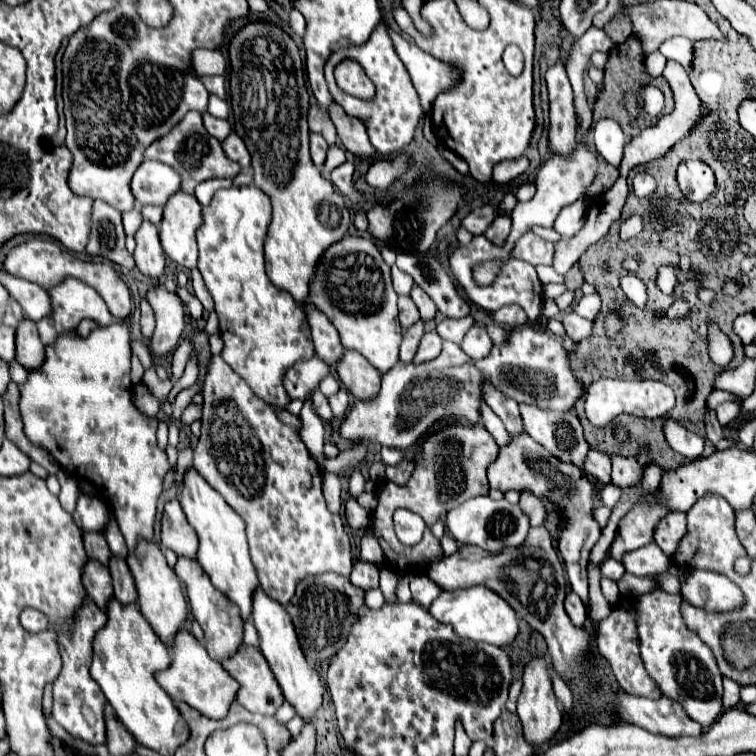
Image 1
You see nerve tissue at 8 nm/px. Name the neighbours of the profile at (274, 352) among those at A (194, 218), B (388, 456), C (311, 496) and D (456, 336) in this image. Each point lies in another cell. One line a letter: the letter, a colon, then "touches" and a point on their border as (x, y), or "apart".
A: touches (195, 236)
B: apart
C: touches (246, 382)
D: apart

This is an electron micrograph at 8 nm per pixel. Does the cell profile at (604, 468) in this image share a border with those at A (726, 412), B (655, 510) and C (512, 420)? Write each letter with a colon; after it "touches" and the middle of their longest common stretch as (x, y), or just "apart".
A: apart
B: apart
C: apart

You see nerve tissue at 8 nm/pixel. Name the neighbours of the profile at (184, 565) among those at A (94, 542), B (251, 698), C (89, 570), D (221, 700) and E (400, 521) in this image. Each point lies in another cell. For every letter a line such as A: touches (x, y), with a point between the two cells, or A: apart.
A: apart
B: touches (232, 653)
C: apart
D: touches (208, 653)
E: apart

